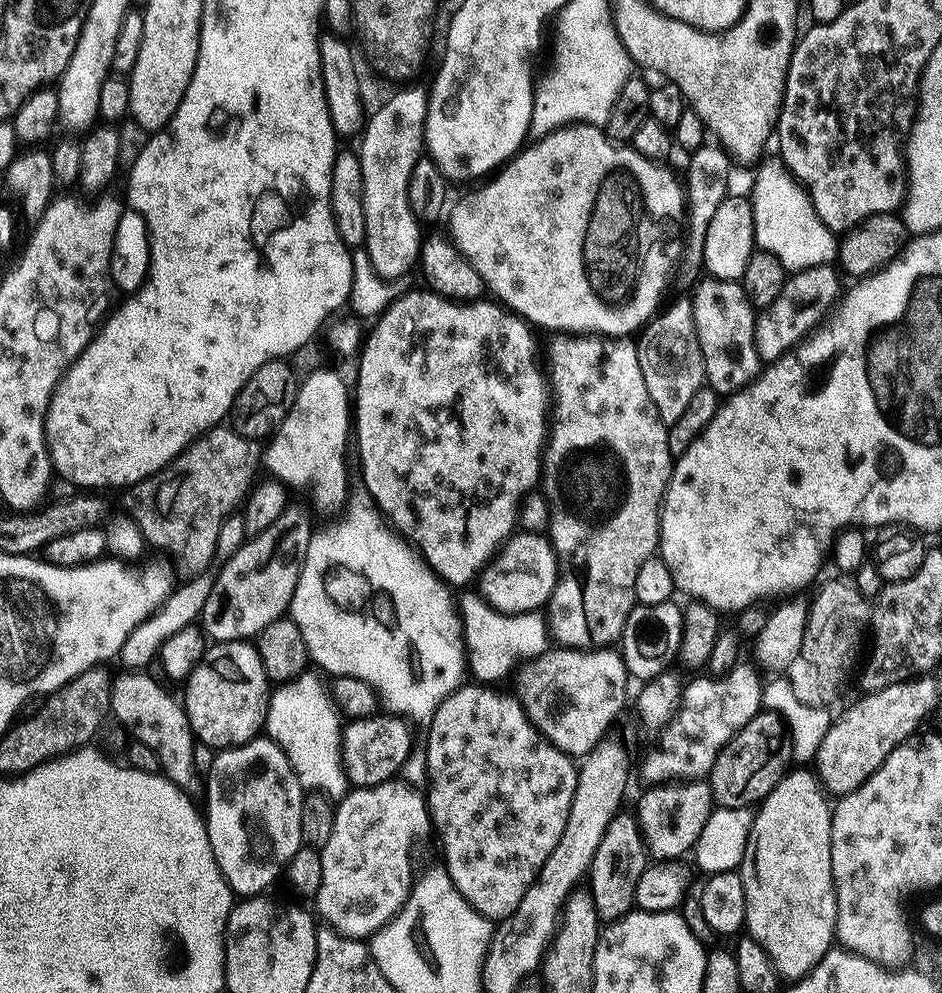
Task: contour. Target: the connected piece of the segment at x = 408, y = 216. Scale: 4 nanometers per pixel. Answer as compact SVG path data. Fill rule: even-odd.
M404 86L401 92L393 91L388 101L377 112L371 113L367 117L366 127L363 129L362 137L364 141L361 142L360 148L358 147L358 155L362 162L362 182L364 183L364 209L366 210L366 234L364 235L364 243L362 247L368 252L370 262L373 263L373 267L377 270L379 275L386 280L396 280L400 275L406 275L411 273L413 269L417 267L420 258L420 245L422 243L422 235L420 236L420 228L422 228L421 221L417 220L414 210L410 208L410 173L414 171L414 166L426 152L426 145L424 143L424 127L426 126L426 120L428 118L428 99L430 92L427 87L424 88L408 88L412 86Z

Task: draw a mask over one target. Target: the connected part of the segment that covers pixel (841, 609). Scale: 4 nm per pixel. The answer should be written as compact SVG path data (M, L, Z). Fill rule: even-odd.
M840 579L844 580L822 585L820 593L811 597L802 650L798 650L798 658L794 658L786 670L786 677L793 684L798 698L812 707L828 708L839 698L856 659L857 664L861 659L860 643L863 640L865 643L866 629L872 615L869 597L864 597L848 581L851 579Z

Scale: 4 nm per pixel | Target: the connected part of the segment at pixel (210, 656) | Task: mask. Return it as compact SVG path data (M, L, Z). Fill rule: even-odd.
M221 640L205 647L203 658L194 666L183 688L184 713L188 716L192 735L201 744L215 750L233 748L257 739L259 732L256 731L265 727L270 681L266 670L262 670L262 658L255 643Z

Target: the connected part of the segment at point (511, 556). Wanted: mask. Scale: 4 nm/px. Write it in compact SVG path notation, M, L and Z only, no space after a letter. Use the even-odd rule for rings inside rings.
M520 530L508 537L503 548L480 574L478 592L493 608L497 608L500 612L540 612L552 597L552 591L556 589L556 580L559 577L560 562L556 558L556 549L552 547L551 539L539 532Z

